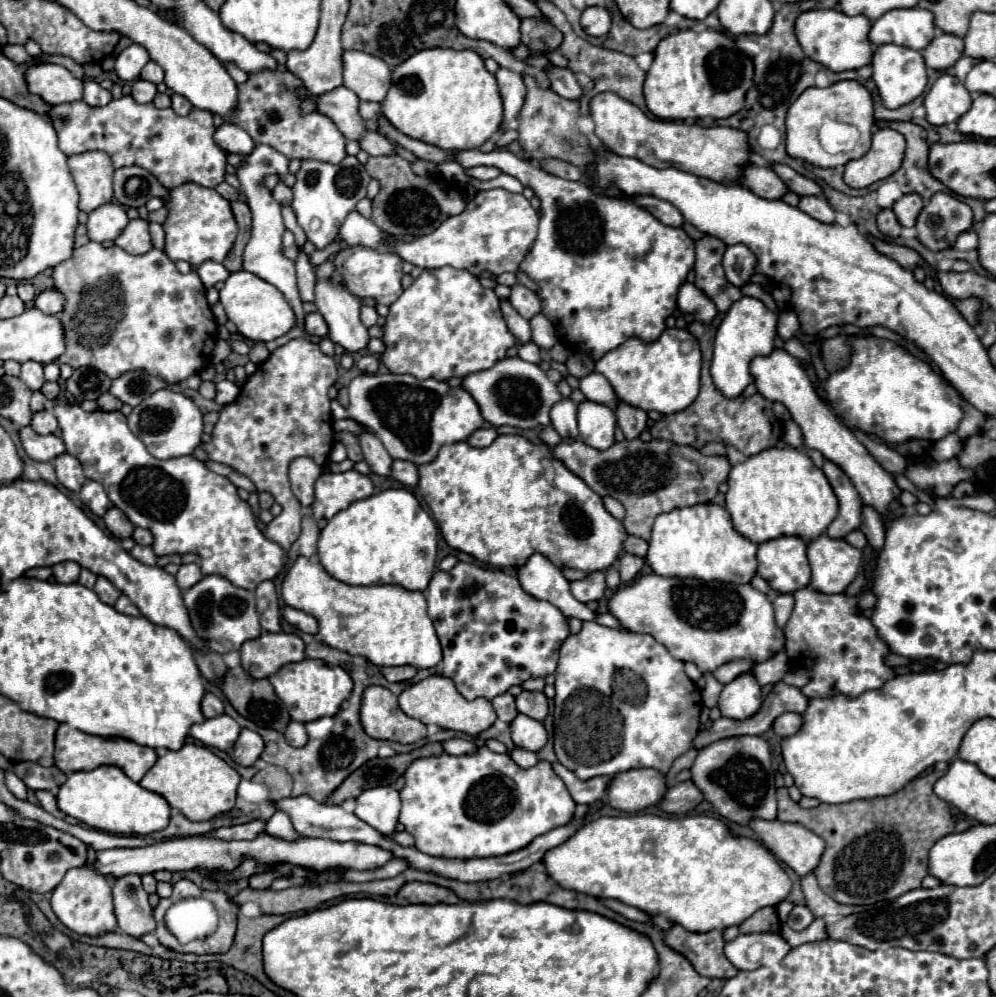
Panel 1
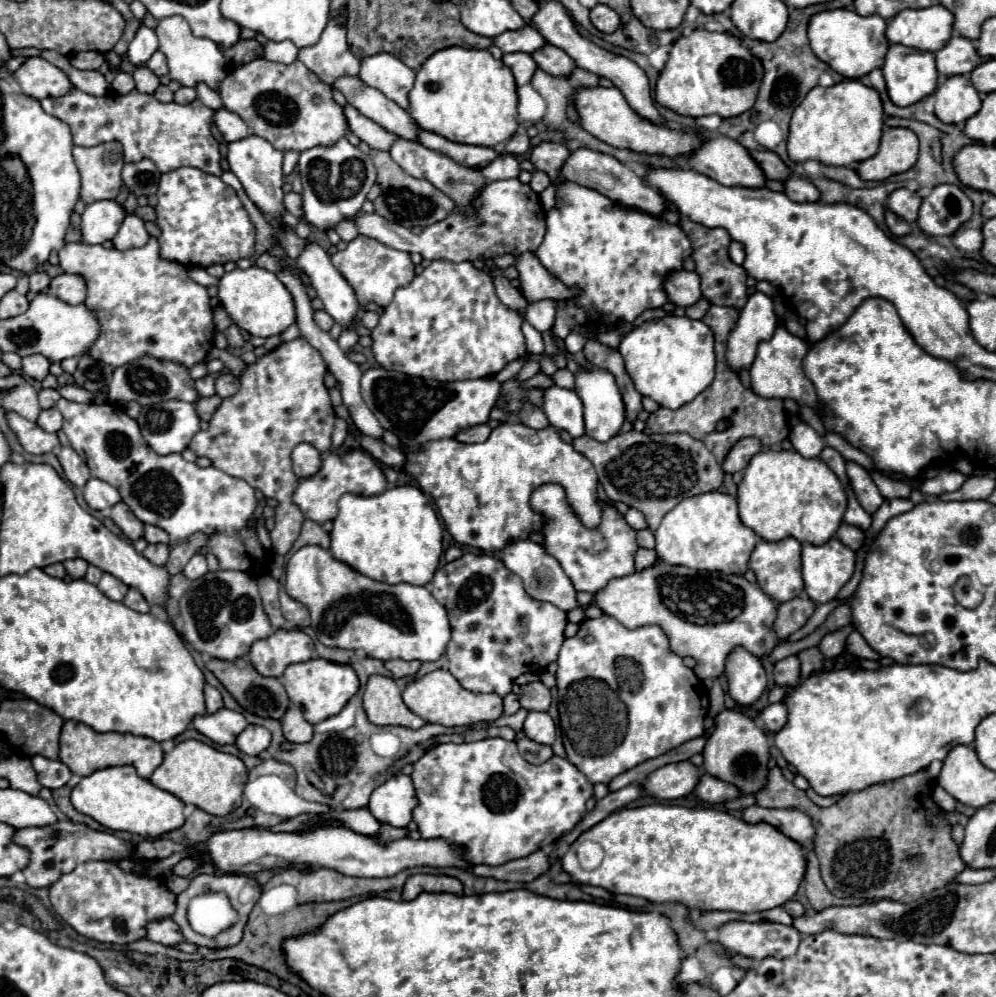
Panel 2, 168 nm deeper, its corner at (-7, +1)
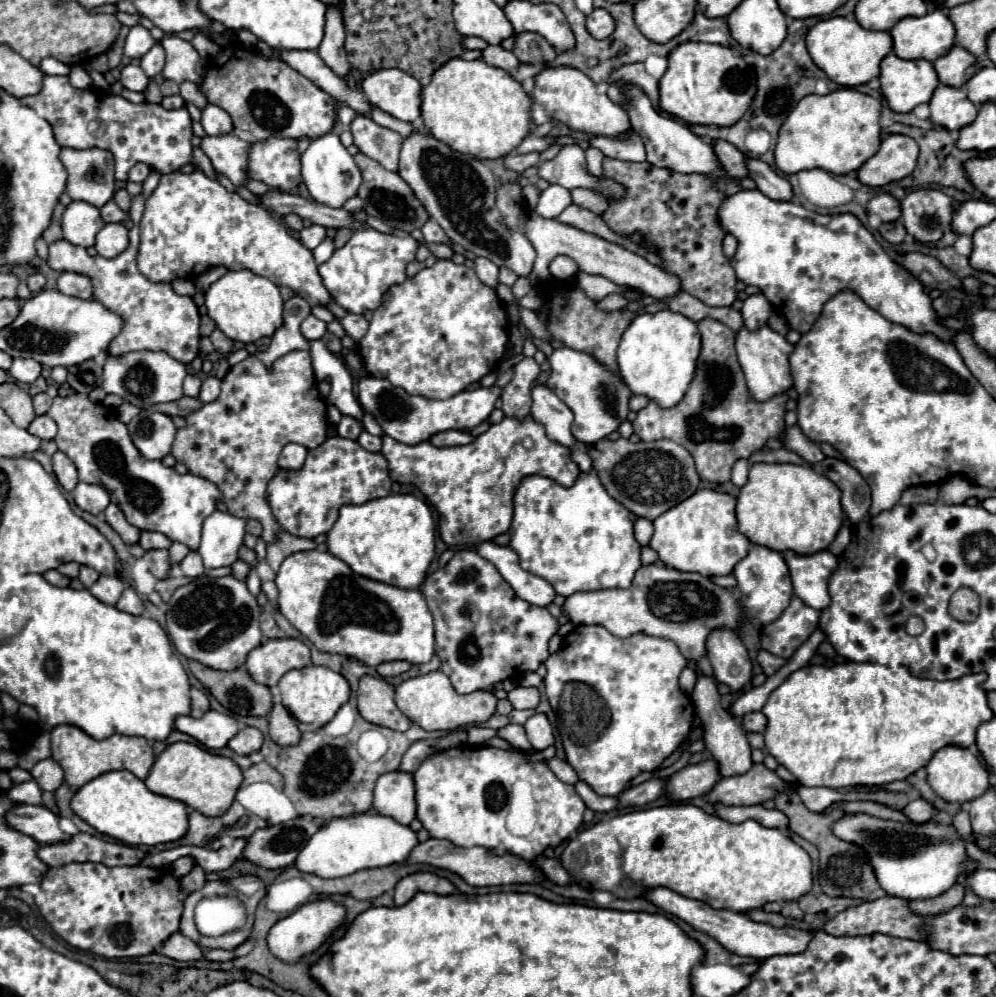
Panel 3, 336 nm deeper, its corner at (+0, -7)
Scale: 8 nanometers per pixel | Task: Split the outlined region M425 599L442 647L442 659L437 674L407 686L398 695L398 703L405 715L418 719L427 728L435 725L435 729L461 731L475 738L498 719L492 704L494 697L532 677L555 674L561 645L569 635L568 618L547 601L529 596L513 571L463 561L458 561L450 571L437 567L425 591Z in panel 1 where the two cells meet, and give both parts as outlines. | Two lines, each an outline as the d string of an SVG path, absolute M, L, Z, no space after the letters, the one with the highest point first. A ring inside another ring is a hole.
M458 561L450 571L442 571L437 567L425 591L425 599L442 647L437 674L451 679L465 699L473 701L483 697L492 700L507 692L512 685L520 686L532 677L545 678L555 674L561 645L569 635L568 618L547 601L529 596L513 571L480 567L463 561Z
M442 674L431 675L418 683L407 686L401 695L398 695L398 703L405 715L418 719L427 728L435 725L433 727L435 729L461 731L473 738L489 729L498 719L492 700L483 697L473 699L473 701L465 699L455 688L455 683Z

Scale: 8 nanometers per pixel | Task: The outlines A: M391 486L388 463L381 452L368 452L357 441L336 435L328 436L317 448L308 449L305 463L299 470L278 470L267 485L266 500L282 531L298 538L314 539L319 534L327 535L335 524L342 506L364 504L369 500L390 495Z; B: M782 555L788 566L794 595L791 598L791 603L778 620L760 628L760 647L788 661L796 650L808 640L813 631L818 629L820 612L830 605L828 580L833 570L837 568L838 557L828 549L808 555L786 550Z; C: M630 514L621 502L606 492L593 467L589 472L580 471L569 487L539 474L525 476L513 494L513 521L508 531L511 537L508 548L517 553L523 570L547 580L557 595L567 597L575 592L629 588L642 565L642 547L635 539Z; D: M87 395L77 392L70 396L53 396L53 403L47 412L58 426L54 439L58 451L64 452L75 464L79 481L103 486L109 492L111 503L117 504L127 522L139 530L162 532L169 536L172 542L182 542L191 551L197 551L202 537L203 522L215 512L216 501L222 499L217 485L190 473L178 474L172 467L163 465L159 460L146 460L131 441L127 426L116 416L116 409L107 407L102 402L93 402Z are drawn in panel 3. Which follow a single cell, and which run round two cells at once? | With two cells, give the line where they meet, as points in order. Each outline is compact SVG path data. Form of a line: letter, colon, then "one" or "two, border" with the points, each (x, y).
A: one
B: two, border (794, 595), (800, 597), (819, 613)
C: one
D: one

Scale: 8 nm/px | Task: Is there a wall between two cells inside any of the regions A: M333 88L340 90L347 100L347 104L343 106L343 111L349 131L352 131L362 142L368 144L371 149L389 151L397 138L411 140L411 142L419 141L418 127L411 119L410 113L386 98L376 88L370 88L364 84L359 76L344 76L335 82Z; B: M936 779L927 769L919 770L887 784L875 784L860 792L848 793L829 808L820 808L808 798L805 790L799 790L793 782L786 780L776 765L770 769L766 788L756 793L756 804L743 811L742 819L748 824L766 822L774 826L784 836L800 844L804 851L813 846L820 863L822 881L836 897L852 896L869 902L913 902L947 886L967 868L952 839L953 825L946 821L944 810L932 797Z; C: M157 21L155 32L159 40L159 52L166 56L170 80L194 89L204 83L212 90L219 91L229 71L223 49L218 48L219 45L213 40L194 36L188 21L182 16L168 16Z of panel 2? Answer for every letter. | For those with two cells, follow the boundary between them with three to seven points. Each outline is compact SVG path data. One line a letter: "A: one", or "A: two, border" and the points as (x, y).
A: two, border (347, 103), (351, 103), (361, 113), (391, 131), (397, 137)
B: two, border (755, 804), (764, 807), (795, 808), (802, 811), (809, 818), (815, 829), (813, 845)
C: one

